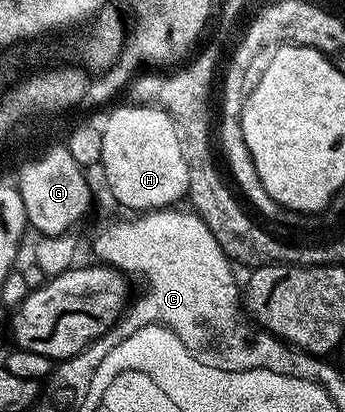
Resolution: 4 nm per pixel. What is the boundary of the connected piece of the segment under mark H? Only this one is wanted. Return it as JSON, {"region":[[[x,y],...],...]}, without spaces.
{"region":[[[125,105],[126,107],[111,106],[110,112],[106,115],[106,120],[100,126],[100,134],[102,136],[102,161],[100,171],[106,174],[106,183],[110,186],[110,191],[114,194],[114,199],[122,207],[127,207],[127,212],[141,213],[143,211],[160,211],[163,209],[173,208],[175,205],[187,198],[190,186],[188,185],[188,165],[184,161],[184,153],[180,153],[180,145],[178,144],[178,134],[174,128],[174,123],[170,119],[170,115],[166,111],[161,111],[159,107],[151,107],[149,105]]]}

